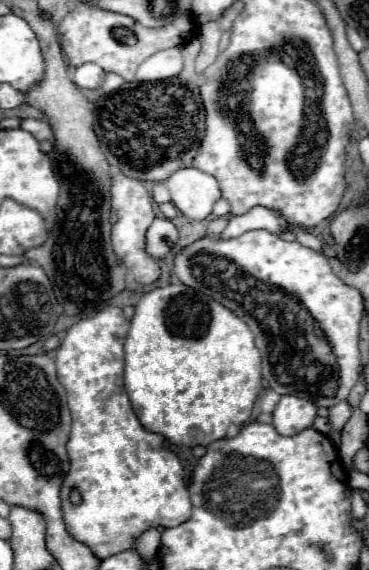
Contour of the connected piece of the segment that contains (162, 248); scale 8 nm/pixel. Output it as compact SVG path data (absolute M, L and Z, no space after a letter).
M155 219L147 229L147 237L145 237L147 255L161 259L175 245L175 241L177 241L175 225L167 219Z

